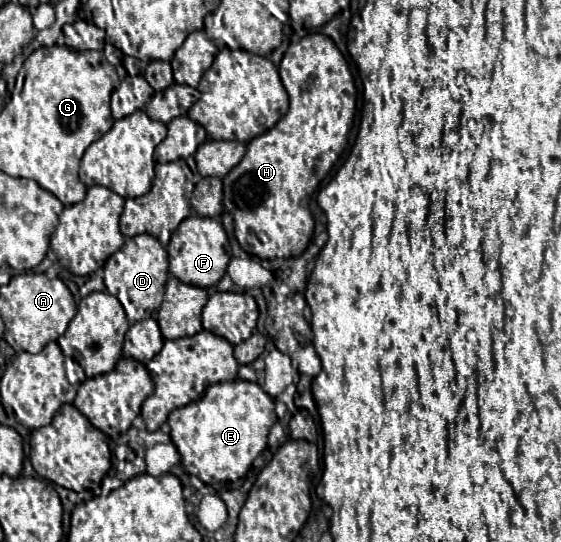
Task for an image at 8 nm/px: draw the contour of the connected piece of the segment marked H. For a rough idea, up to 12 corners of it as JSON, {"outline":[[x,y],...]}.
{"outline":[[331,37],[291,45],[289,111],[223,177],[243,251],[299,257],[303,201],[343,153],[356,87]]}

